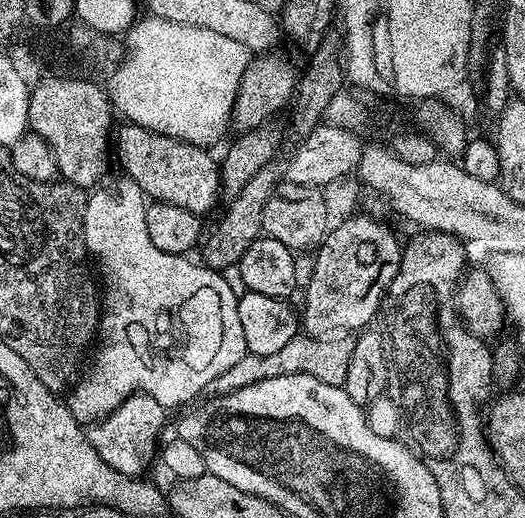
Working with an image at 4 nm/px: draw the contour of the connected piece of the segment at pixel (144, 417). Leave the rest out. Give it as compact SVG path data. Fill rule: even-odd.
M136 394L121 402L121 406L114 408L102 420L92 423L86 429L86 433L93 450L97 450L97 454L106 464L113 466L113 470L139 478L146 473L143 471L151 459L154 456L156 459L159 435L163 432L163 423L166 422L167 416L168 409L163 408L161 402L157 402L157 398Z

